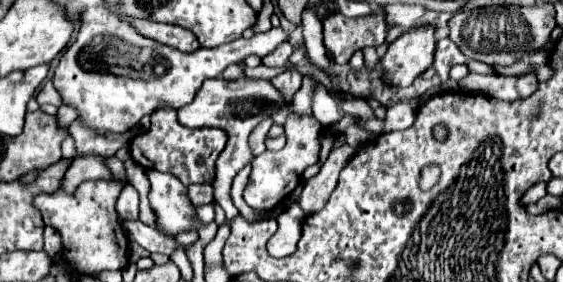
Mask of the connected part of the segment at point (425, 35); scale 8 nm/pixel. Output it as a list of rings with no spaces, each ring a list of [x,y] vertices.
[[[420,26],[398,36],[380,60],[382,80],[392,86],[410,86],[434,60],[434,28]]]

